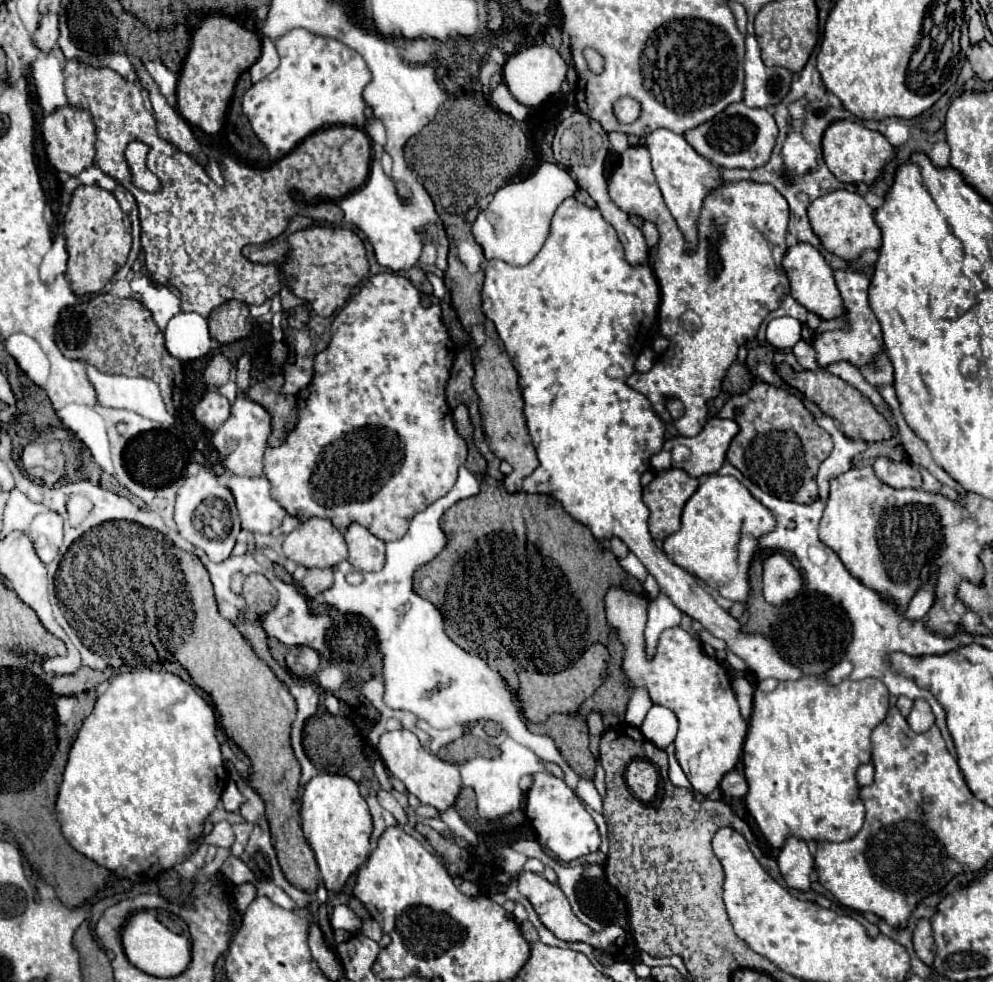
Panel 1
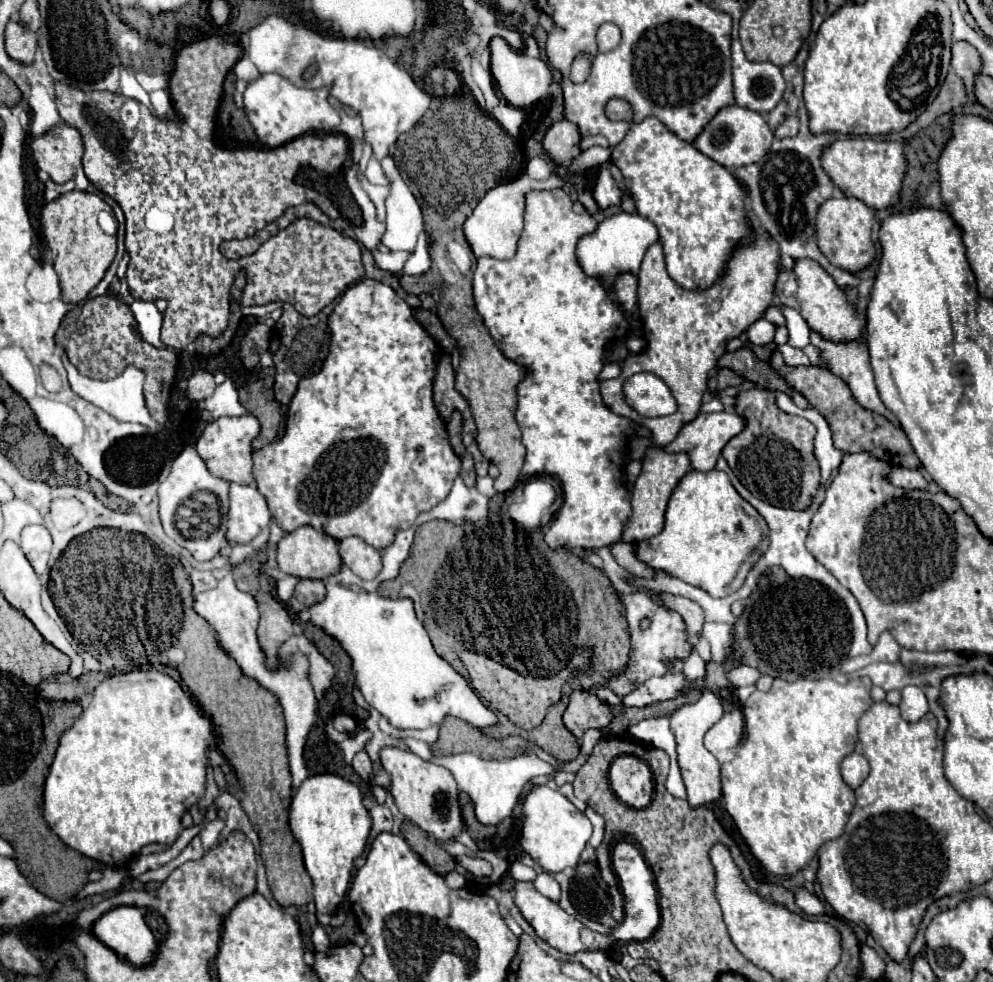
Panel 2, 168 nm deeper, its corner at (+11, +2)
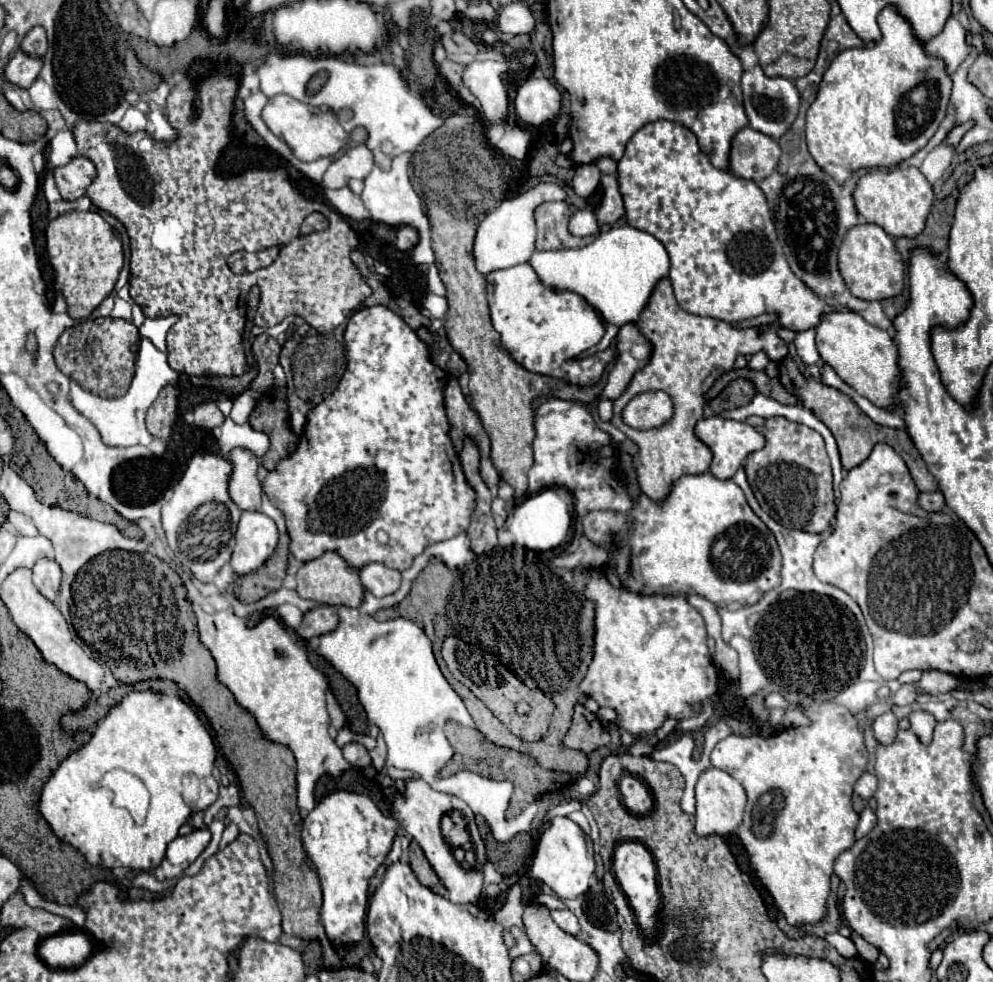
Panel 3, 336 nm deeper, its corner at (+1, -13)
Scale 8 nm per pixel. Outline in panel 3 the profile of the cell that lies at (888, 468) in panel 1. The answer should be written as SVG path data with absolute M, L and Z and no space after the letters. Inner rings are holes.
M934 491L934 493L920 493L918 497L918 505L928 511L928 513L936 513L944 507L944 495L940 491Z

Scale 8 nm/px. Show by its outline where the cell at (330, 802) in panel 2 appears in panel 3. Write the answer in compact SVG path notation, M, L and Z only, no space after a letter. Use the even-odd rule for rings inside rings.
M336 791L322 799L306 817L304 821L304 831L302 831L302 843L304 849L314 863L320 883L322 883L322 925L326 929L326 935L334 947L346 947L362 941L364 931L366 931L366 909L368 909L368 881L376 873L376 869L384 863L386 855L390 853L392 841L396 833L402 831L400 823L394 817L386 817L376 803L368 795L358 795L358 793L348 793L348 791ZM312 823L322 825L322 835L316 839L310 835L308 827Z

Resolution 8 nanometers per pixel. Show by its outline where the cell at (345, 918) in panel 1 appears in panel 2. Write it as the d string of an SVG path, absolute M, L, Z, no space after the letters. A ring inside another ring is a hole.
M318 924L312 932L312 942L314 942L314 948L318 952L324 952L328 946L330 946L330 940L328 940L328 934L326 934L326 926Z

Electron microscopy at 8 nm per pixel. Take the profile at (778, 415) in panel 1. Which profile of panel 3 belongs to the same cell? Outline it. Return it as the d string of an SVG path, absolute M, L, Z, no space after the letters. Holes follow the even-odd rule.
M772 417L760 429L766 437L766 445L760 451L748 455L744 467L750 487L766 513L778 517L784 527L802 529L810 533L824 533L836 517L836 503L832 493L830 459L824 449L824 439L814 429L792 423L782 417Z

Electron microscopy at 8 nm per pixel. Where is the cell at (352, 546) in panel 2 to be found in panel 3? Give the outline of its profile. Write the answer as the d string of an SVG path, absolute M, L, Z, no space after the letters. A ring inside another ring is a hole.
M370 563L370 565L362 567L358 573L362 579L362 585L376 597L386 597L386 595L396 593L402 583L400 571L390 569L382 563Z

